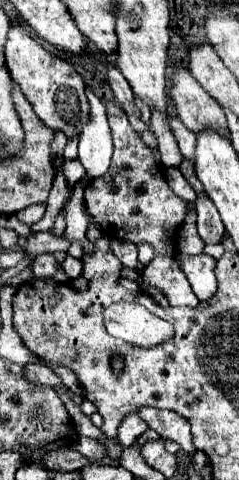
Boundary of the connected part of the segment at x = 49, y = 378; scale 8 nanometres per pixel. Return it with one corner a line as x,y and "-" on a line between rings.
29,364
29,366
27,366
27,376
29,376
31,380
39,382
39,384
43,382
43,384
49,384
49,386
53,386
53,388
55,388
55,386
59,386
59,388
63,388
63,390
65,390
65,392
67,392
67,394
69,394
77,404
81,404
81,402
83,402
83,400
79,400
75,394
71,394
71,390
67,390
67,388
63,386
63,382
59,380
59,376
57,376
57,374
53,374
47,366

